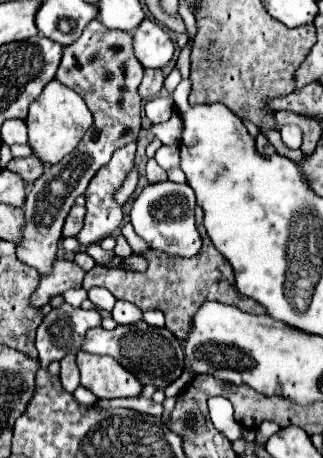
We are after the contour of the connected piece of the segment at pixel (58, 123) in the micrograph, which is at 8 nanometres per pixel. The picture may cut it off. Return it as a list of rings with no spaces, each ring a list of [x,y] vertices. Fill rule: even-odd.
[[[51,80],[43,88],[41,96],[31,104],[29,116],[25,122],[29,128],[29,144],[35,150],[35,156],[43,164],[57,164],[63,156],[67,156],[81,142],[81,138],[93,124],[93,118],[87,104],[77,92],[73,92],[69,86],[57,80]]]

